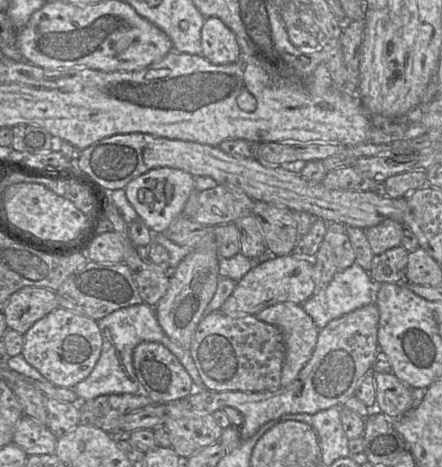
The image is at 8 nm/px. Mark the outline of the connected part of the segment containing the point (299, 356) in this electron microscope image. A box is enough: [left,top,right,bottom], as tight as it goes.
[255,302,319,387]

